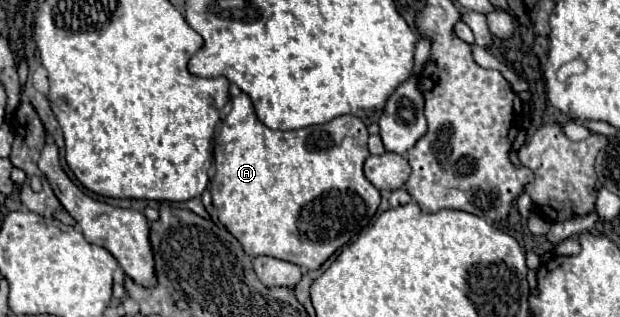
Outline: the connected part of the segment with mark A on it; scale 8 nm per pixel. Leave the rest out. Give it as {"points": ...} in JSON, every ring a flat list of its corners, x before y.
{"points":[[247,93,233,97,231,107,217,137,215,177,211,181,213,207,217,209,219,221,249,257,269,255,303,269,319,269,337,249,357,239,369,227,381,201,379,191,363,175,363,163,369,157,365,123,359,117,343,115,329,123,297,131,273,131,257,119]]}

